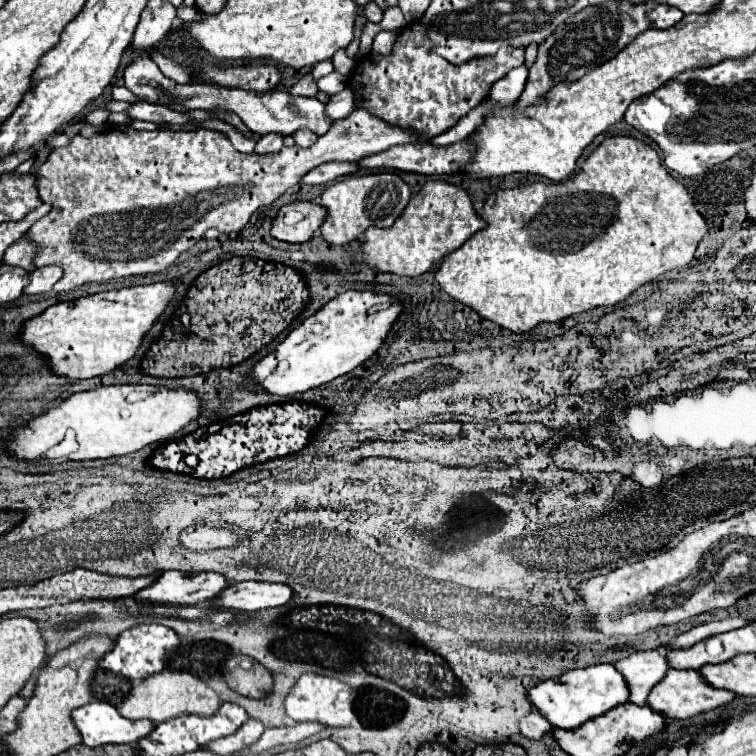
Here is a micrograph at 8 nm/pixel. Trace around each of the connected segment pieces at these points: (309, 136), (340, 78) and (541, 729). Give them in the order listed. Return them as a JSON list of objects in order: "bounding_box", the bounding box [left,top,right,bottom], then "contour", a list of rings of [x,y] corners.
[{"bounding_box":[292,129,316,147],"contour":[[[300,129],[300,131],[296,131],[292,137],[294,137],[296,145],[300,145],[300,147],[310,147],[312,141],[316,139],[316,135],[314,135],[312,131],[308,131],[308,129]]]},{"bounding_box":[318,71,346,95],"contour":[[[332,71],[332,73],[328,73],[326,77],[322,77],[320,81],[318,81],[318,89],[322,91],[322,93],[326,93],[326,95],[336,95],[336,93],[340,93],[344,87],[346,87],[346,77],[344,75],[340,75],[338,71]]]},{"bounding_box":[520,711,552,741],"contour":[[[538,711],[526,715],[526,717],[520,721],[520,731],[522,731],[522,735],[528,737],[528,739],[536,739],[536,741],[540,741],[540,739],[544,737],[544,733],[550,731],[550,727],[552,727],[552,725],[550,725]]]}]

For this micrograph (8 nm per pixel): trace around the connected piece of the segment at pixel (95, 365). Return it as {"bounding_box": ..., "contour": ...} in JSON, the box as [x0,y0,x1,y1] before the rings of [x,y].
{"bounding_box":[22,281,176,379],"contour":[[[162,281],[162,283],[150,283],[150,285],[132,285],[118,291],[94,293],[94,295],[80,297],[76,301],[62,301],[48,307],[42,315],[30,319],[24,325],[22,341],[36,347],[36,351],[40,351],[42,355],[46,355],[48,365],[52,367],[56,375],[64,375],[70,379],[90,379],[90,377],[106,375],[134,357],[134,353],[142,345],[148,331],[154,327],[154,323],[164,313],[168,303],[174,299],[174,293],[176,293],[176,283]]]}

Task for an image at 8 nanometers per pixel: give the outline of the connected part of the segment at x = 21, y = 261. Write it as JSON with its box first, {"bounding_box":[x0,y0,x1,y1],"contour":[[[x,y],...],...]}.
{"bounding_box":[4,237,36,271],"contour":[[[22,237],[6,249],[4,263],[8,263],[8,265],[18,265],[18,267],[24,267],[26,271],[32,271],[32,269],[34,269],[34,265],[32,265],[34,251],[36,251],[34,245],[32,245],[26,237]]]}

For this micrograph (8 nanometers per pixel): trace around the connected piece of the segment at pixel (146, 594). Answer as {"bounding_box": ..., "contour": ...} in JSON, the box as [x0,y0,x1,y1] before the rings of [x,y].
{"bounding_box":[134,571,232,605],"contour":[[[164,571],[156,583],[138,591],[134,599],[164,605],[206,605],[230,585],[232,583],[222,573],[214,571],[204,571],[198,575]]]}

